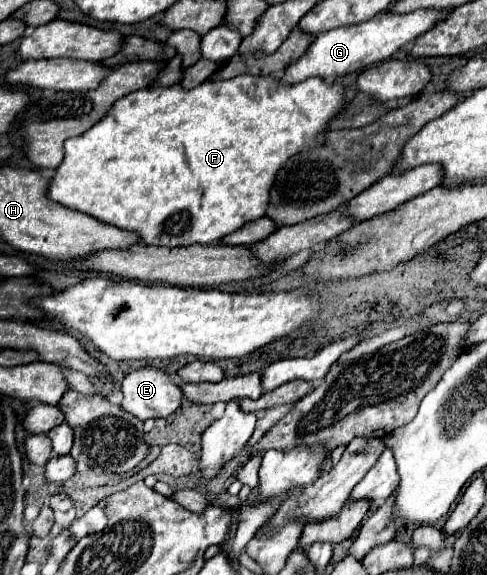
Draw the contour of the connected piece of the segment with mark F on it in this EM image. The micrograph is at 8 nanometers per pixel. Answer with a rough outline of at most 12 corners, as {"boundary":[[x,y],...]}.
{"boundary":[[338,84],[136,90],[48,198],[142,244],[258,220]]}

